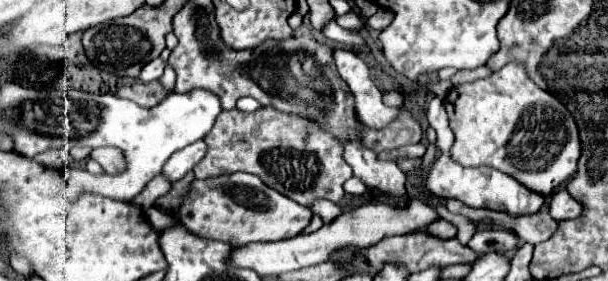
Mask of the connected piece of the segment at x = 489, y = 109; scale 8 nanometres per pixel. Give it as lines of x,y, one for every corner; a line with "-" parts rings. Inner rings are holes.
511,61
485,79
453,87
445,99
445,105
453,105
449,113
455,133
451,157
459,165
495,167
543,195
575,175
581,155
577,123
555,95
533,83
523,63

